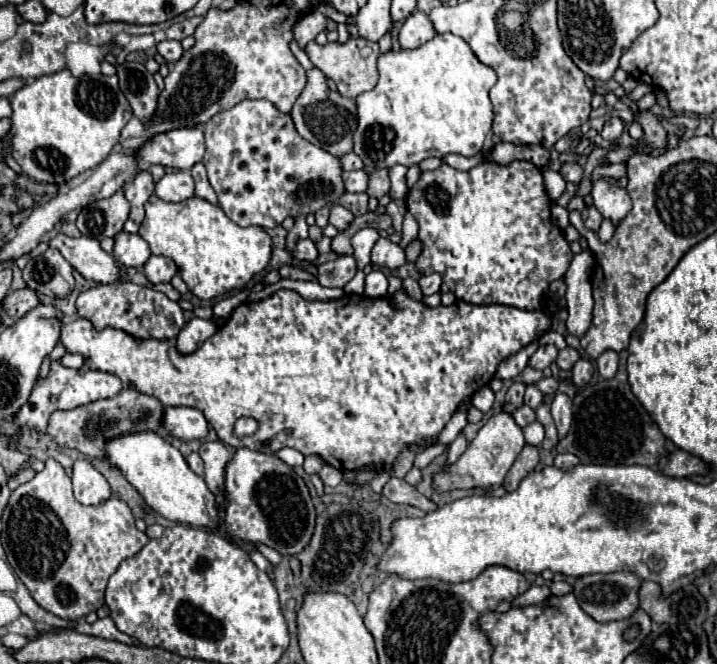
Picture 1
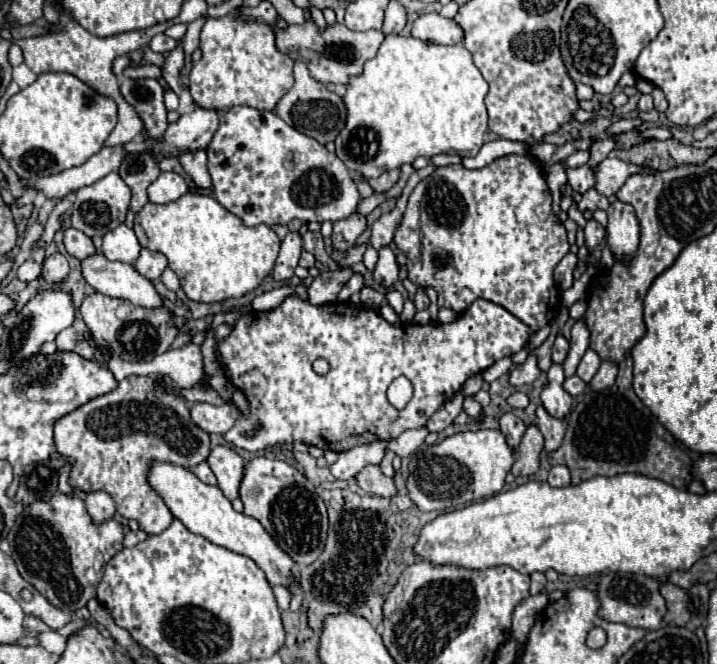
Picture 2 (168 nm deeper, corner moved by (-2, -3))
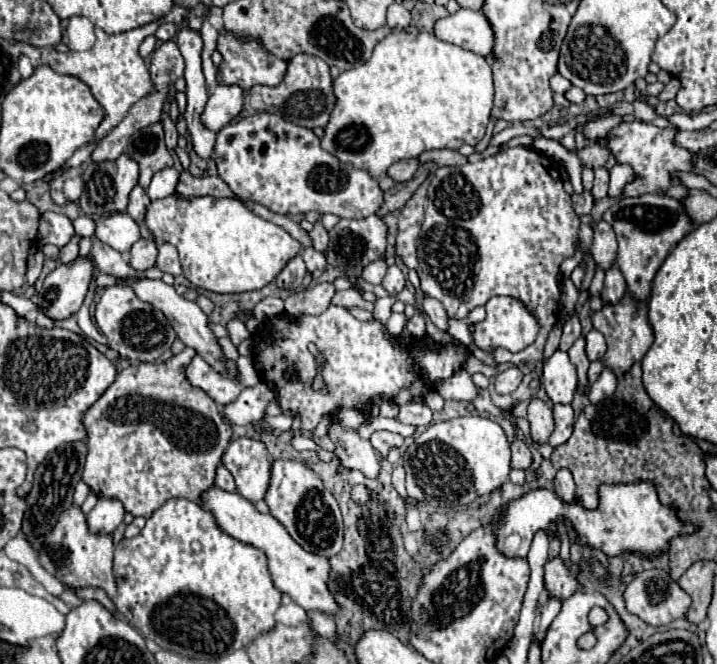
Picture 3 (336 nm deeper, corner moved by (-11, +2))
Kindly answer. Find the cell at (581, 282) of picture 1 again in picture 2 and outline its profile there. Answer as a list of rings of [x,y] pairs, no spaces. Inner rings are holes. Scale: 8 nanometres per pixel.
[[[578,320],[572,328],[572,338],[570,338],[570,352],[564,360],[564,372],[566,376],[572,376],[576,372],[576,366],[580,362],[580,358],[584,356],[584,352],[588,350],[588,340],[590,340],[590,332],[584,324],[584,320]]]

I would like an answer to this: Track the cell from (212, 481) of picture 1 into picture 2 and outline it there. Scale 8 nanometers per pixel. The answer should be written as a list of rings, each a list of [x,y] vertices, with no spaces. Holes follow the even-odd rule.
[[[216,446],[208,456],[208,464],[210,464],[210,468],[218,480],[218,488],[224,492],[224,496],[228,500],[236,500],[240,482],[242,482],[242,474],[246,468],[244,458],[238,456],[228,446]]]

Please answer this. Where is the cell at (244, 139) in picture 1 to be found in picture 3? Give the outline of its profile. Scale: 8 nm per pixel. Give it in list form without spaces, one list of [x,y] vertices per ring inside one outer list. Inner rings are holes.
[[[255,113],[243,115],[239,121],[231,121],[217,133],[213,161],[217,163],[219,177],[229,185],[235,197],[249,203],[259,203],[273,213],[281,215],[299,215],[307,211],[317,211],[321,215],[333,213],[337,217],[349,219],[363,219],[373,215],[383,203],[383,191],[379,189],[377,181],[355,169],[351,163],[341,163],[333,153],[321,147],[321,139],[307,127],[295,125],[285,121],[273,113]]]

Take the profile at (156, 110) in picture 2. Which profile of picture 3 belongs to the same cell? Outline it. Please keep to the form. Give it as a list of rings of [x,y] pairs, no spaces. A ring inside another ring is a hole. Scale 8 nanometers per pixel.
[[[163,113],[161,115],[161,125],[163,125],[163,129],[165,129],[165,143],[167,143],[167,147],[169,149],[175,149],[175,145],[177,145],[177,127],[175,127],[175,121],[169,117],[169,113]]]

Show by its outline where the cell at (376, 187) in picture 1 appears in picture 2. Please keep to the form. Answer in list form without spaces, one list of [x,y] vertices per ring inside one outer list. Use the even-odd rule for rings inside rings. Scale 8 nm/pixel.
[[[394,168],[394,170],[384,172],[384,174],[382,174],[382,176],[378,176],[378,178],[368,180],[368,184],[374,188],[374,192],[382,194],[382,192],[390,190],[390,188],[392,188],[392,186],[398,182],[398,176],[400,176],[400,170],[398,170],[398,168]]]

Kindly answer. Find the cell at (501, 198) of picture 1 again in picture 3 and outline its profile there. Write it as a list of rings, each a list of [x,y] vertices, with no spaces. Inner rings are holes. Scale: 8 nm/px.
[[[513,147],[513,149],[505,149],[501,153],[497,153],[495,157],[485,157],[477,163],[465,163],[463,167],[437,167],[431,175],[431,183],[427,189],[427,209],[425,209],[425,221],[421,225],[421,235],[417,239],[417,257],[419,257],[419,265],[417,265],[417,275],[421,279],[421,289],[425,291],[425,295],[435,297],[443,303],[445,311],[449,317],[465,317],[473,307],[485,305],[489,301],[489,297],[493,295],[507,295],[513,297],[517,301],[521,301],[527,309],[533,311],[537,323],[539,323],[539,335],[533,343],[533,355],[517,355],[511,353],[507,349],[495,349],[491,353],[491,357],[497,363],[527,363],[527,361],[539,361],[543,357],[543,345],[547,341],[549,331],[553,329],[557,317],[559,317],[559,297],[561,297],[561,281],[559,281],[559,265],[563,263],[563,259],[573,257],[575,249],[575,239],[577,239],[577,231],[579,231],[579,217],[575,215],[573,207],[571,207],[571,197],[563,191],[563,181],[561,175],[555,167],[555,163],[551,163],[547,157],[539,155],[535,149],[531,147]]]

